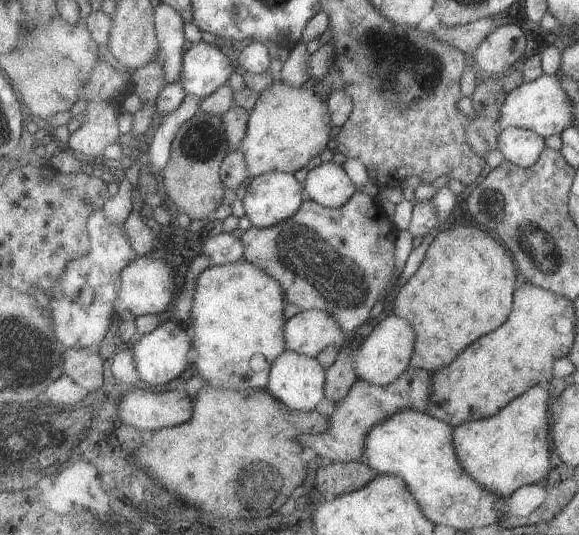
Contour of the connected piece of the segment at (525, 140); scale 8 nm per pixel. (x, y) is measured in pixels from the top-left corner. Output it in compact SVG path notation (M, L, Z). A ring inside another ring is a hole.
M507 127L497 135L497 150L519 168L532 166L544 147L544 139L531 130Z

